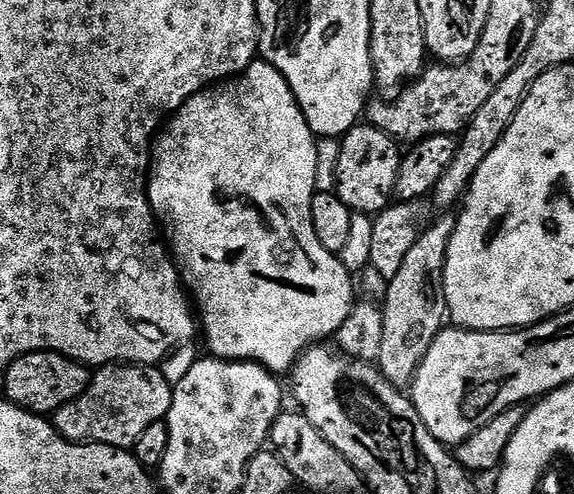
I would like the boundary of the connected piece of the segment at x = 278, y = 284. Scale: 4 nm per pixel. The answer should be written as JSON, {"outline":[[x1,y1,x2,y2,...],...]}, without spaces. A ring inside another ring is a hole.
{"outline":[[257,59,238,77,229,77,199,93,194,93,185,104,160,128,153,141,151,168,147,183,147,198,151,212,167,224,171,232,169,252,179,270,179,280,189,294,197,310,197,321,201,326,201,337,207,340,210,356,220,361,254,361,276,375,283,375,298,362,299,358,311,348,334,338,341,323,351,314,351,307,357,300,355,289,351,286,352,274,343,266,336,254,326,250,313,231,311,204,316,195,317,147,316,135,309,127,307,116,299,110,297,99,281,71,267,61]]}

